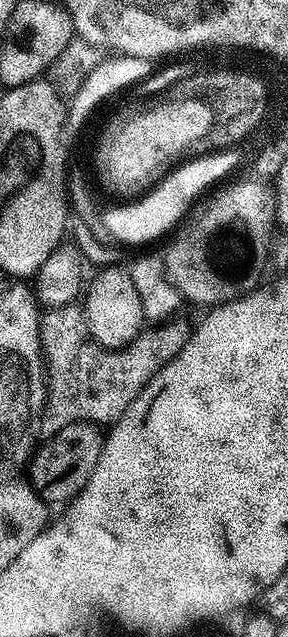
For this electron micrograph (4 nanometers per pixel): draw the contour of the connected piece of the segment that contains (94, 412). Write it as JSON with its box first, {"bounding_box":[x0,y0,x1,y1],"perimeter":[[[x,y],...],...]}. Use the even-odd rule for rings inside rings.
{"bounding_box":[40,303,192,438],"perimeter":[[[77,303],[43,311],[41,317],[48,395],[40,432],[46,438],[73,424],[113,426],[124,410],[132,406],[140,390],[148,386],[150,379],[164,365],[172,362],[180,350],[184,350],[192,331],[192,324],[188,321],[166,318],[153,326],[143,327],[138,336],[132,338],[132,342],[115,350],[103,348],[90,337],[83,309]]]}

